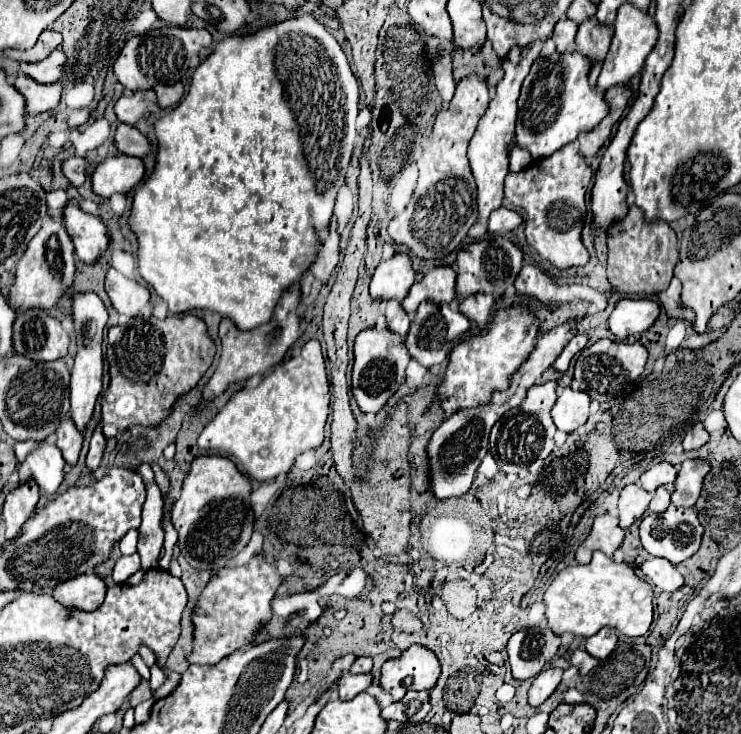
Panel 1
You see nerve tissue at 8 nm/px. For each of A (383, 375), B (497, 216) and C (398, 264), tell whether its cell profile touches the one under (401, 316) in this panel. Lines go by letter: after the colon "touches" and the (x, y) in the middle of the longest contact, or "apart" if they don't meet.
A: touches (395, 332)
B: apart
C: touches (393, 298)

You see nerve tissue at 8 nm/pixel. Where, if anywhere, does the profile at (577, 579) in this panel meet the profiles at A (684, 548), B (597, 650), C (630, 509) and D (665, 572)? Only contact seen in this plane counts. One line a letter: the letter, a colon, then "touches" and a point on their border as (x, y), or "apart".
A: apart
B: touches (600, 630)
C: apart
D: touches (649, 583)

